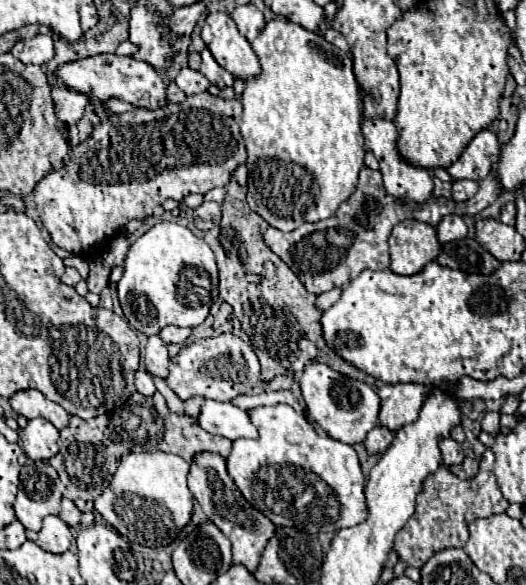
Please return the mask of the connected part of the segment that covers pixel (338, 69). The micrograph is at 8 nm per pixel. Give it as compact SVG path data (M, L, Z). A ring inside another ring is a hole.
M275 17L271 21L267 21L265 29L261 31L261 35L251 43L253 51L257 53L259 61L261 61L261 75L257 79L251 79L249 83L245 83L245 91L241 97L243 103L243 121L241 121L241 135L245 139L247 145L247 169L249 169L249 183L247 183L247 203L253 211L257 211L271 227L279 229L279 231L293 231L297 229L301 223L315 223L321 219L329 219L335 215L337 207L349 199L349 195L355 191L357 185L357 175L364 167L365 145L363 145L363 135L361 135L361 95L351 71L351 61L345 57L345 53L341 53L337 47L333 47L331 43L327 43L321 35L311 33L307 29L303 29L301 25L293 23L291 19L285 17Z

